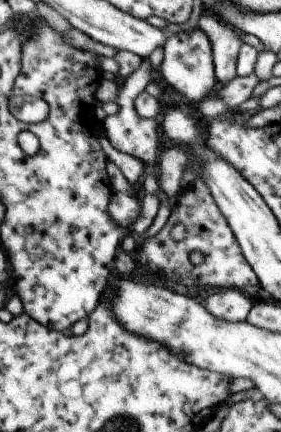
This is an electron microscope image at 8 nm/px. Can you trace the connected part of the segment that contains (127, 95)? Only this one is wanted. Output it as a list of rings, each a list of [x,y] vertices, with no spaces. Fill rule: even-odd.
[[[150,56],[142,57],[140,63],[140,67],[129,75],[121,87],[119,98],[116,101],[119,103],[120,113],[108,116],[102,125],[105,127],[106,137],[116,149],[122,153],[134,155],[148,166],[157,167],[160,140],[163,139],[160,119],[142,117],[135,106],[136,99],[146,91],[148,83],[153,81],[152,73],[156,71],[156,68],[153,66]]]

